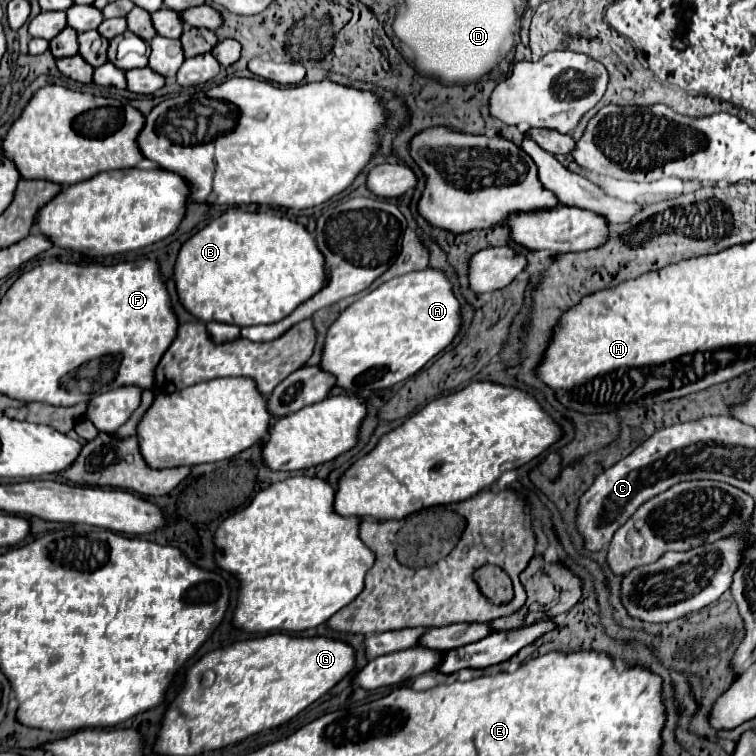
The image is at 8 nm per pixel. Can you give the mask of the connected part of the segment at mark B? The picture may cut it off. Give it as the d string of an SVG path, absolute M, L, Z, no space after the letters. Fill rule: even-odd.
M228 209L188 239L176 261L176 287L184 307L200 321L220 321L238 327L270 325L288 317L298 305L314 297L326 285L326 261L308 229L272 213L240 213Z

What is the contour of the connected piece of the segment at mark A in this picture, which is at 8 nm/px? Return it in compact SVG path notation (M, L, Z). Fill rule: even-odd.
M432 267L412 271L382 283L340 313L328 329L320 367L334 373L346 393L386 389L416 375L456 339L460 327L462 305L446 273Z

